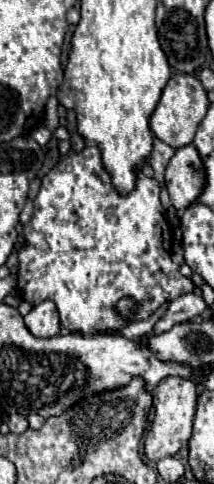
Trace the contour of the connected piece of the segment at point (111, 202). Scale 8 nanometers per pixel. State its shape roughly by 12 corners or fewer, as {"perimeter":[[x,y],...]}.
{"perimeter":[[99,147],[41,179],[17,285],[73,333],[195,289],[157,179],[119,195]]}

